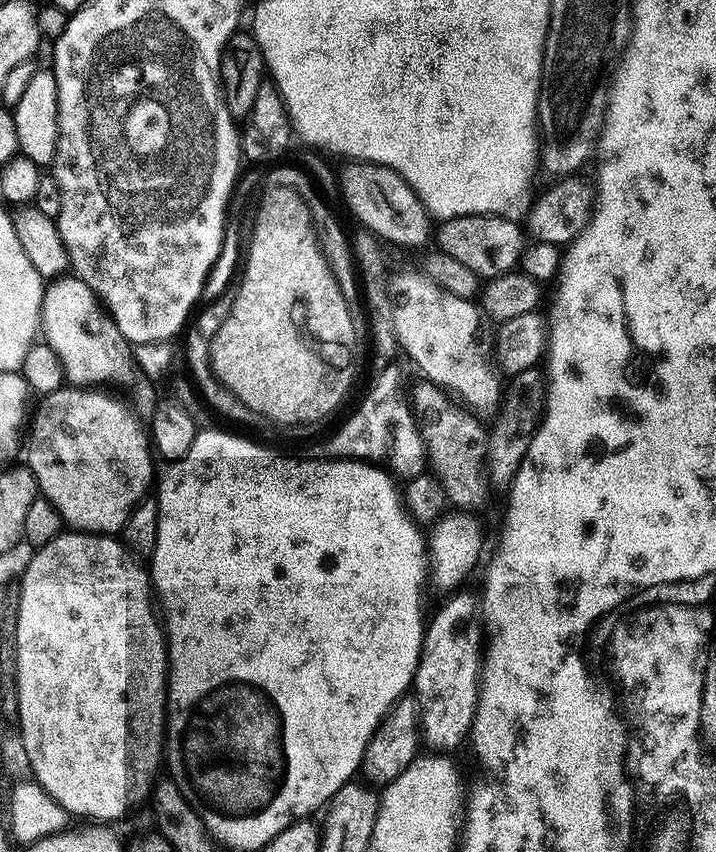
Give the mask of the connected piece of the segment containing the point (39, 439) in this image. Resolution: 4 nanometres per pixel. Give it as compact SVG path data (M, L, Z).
M65 386L54 390L53 392L47 393L43 397L44 400L36 408L36 413L31 413L30 422L32 418L32 433L26 436L26 452L28 448L28 460L26 460L26 466L34 474L36 479L36 486L39 495L45 500L49 500L51 504L55 506L60 515L61 521L69 529L78 532L90 532L93 534L116 534L123 529L124 524L128 521L128 515L131 514L133 508L140 503L141 500L145 499L146 493L144 492L154 480L154 472L152 476L152 460L154 461L154 452L150 447L149 437L146 435L146 428L142 423L141 417L137 415L131 407L128 408L119 400L116 396L107 396L104 390L97 390L92 386Z

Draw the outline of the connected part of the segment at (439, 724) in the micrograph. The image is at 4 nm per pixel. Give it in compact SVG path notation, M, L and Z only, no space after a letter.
M456 590L436 613L431 613L424 629L424 645L420 648L420 661L416 667L414 693L420 699L418 704L418 728L425 745L429 744L436 754L448 754L460 743L469 739L472 719L476 717L476 699L480 696L482 679L482 620L478 615L477 597L465 590Z

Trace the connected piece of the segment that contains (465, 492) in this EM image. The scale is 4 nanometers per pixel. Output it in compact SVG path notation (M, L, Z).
M422 382L417 388L416 392L412 394L412 404L417 413L421 416L421 436L424 440L425 459L429 469L432 471L433 476L443 487L445 499L452 505L452 503L458 507L462 512L475 512L474 510L483 506L487 500L488 492L488 480L485 474L487 463L487 440L488 436L485 435L481 424L477 418L468 414L465 409L456 406L453 411L446 404L445 393L437 388L430 382Z

